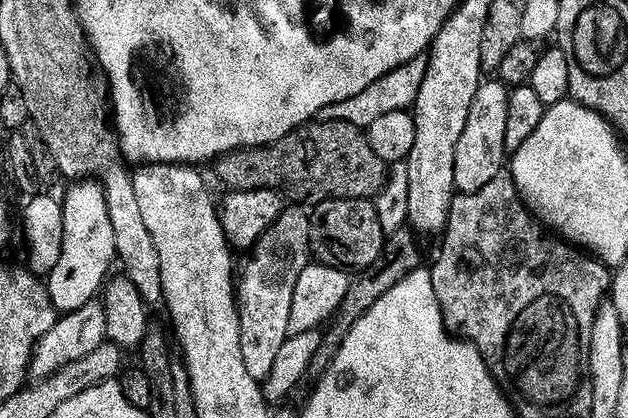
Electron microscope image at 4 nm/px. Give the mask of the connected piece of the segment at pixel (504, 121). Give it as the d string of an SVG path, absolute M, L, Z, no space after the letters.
M490 78L483 83L476 94L476 102L472 102L472 114L468 114L468 122L464 126L464 134L460 137L460 146L456 146L456 182L455 189L465 194L484 190L496 174L504 170L508 153L504 146L504 133L508 127L508 108L511 89L497 79Z

